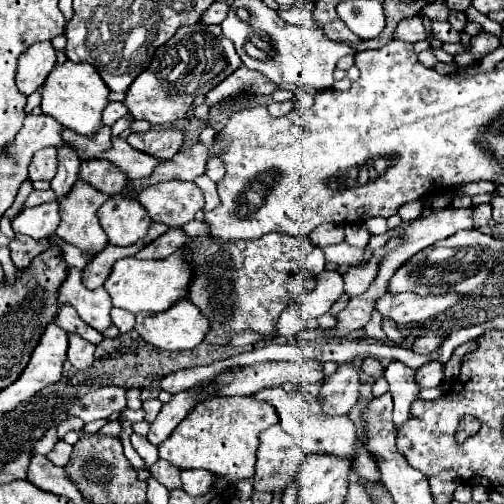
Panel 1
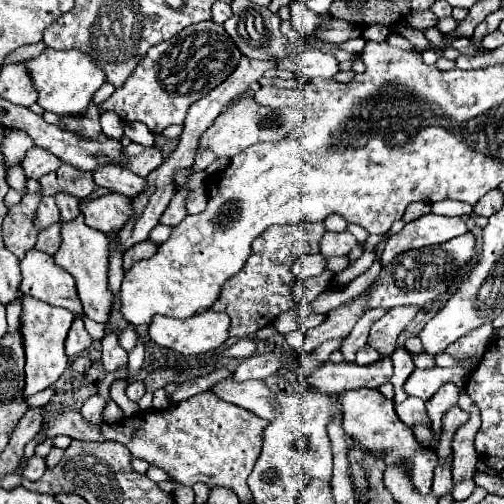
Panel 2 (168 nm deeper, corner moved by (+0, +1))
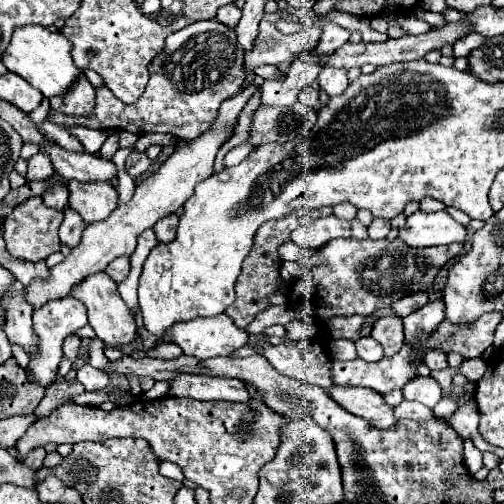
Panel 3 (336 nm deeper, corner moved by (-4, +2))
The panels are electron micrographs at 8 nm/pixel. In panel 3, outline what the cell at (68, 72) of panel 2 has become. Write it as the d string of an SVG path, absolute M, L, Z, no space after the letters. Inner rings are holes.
M28 24L28 26L18 26L14 28L12 40L8 50L2 56L2 64L8 68L8 72L14 72L22 76L26 82L30 82L34 88L38 88L46 98L64 94L80 76L80 68L72 62L68 40L60 36L58 32L52 32L50 28L38 26L38 24Z

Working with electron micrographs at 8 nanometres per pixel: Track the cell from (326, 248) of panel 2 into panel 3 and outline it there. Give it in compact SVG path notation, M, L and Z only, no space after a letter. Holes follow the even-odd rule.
M334 214L318 218L316 222L308 224L308 226L300 226L290 234L290 240L296 242L298 246L302 246L304 250L316 250L320 246L324 246L328 240L336 240L336 238L350 238L350 222L336 218Z

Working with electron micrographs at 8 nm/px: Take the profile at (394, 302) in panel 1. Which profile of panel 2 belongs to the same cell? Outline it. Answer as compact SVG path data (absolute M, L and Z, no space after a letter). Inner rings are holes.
M404 305L404 307L392 307L384 313L384 317L380 317L368 335L368 345L372 349L376 349L380 355L390 355L396 347L378 347L378 341L384 345L394 343L394 339L398 339L398 335L402 333L402 329L416 317L416 313L420 311L420 307L416 305Z

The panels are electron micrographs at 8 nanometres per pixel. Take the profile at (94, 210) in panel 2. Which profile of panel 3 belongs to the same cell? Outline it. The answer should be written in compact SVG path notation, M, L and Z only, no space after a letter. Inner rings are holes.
M68 180L68 190L68 208L76 210L86 224L108 218L118 204L118 192L110 182Z

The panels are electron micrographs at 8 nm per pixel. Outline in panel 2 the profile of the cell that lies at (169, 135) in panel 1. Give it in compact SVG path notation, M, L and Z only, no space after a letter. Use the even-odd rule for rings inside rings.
M130 143L124 149L124 155L126 155L126 167L132 169L140 177L146 177L148 173L152 173L156 167L164 163L162 149L156 145L144 147L140 143Z

